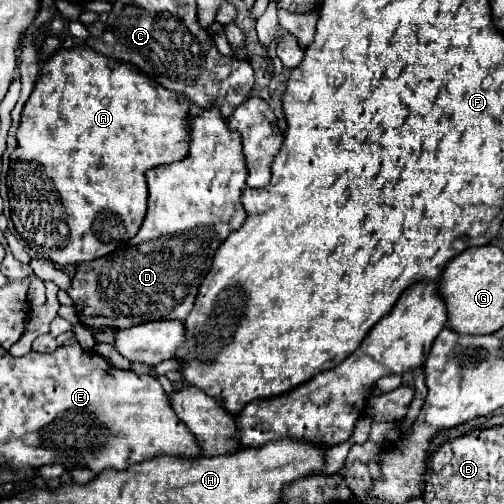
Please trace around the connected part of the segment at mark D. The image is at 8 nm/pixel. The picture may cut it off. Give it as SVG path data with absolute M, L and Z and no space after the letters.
M217 108L203 110L199 116L189 118L189 124L189 156L181 162L157 166L147 172L147 214L139 232L125 244L125 248L135 248L135 254L115 254L111 258L107 254L99 260L83 262L77 266L77 272L71 278L71 288L67 290L67 294L75 304L79 322L89 330L105 330L111 322L113 328L131 328L151 320L185 320L185 316L193 308L197 288L205 278L205 272L209 272L211 268L217 246L221 246L221 242L245 222L245 210L241 208L241 190L245 188L247 166L239 132L229 132Z

